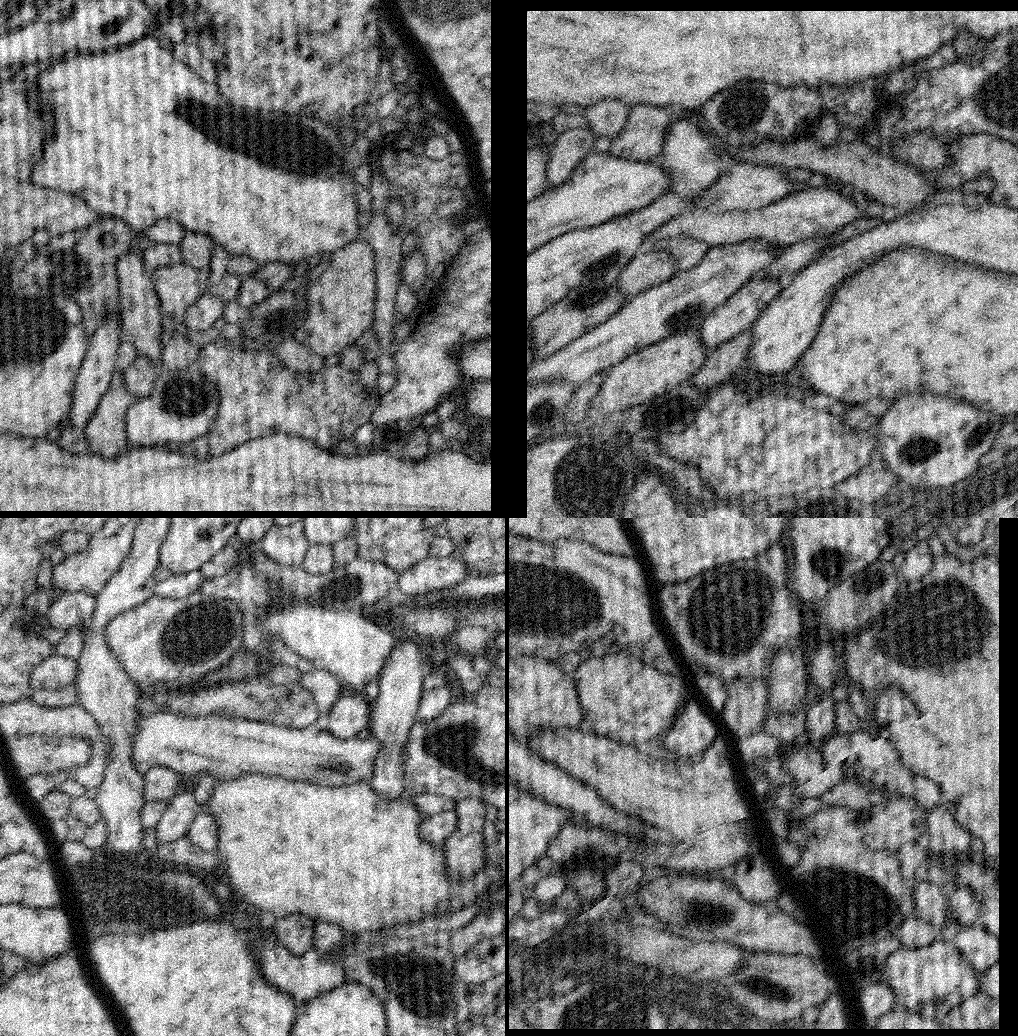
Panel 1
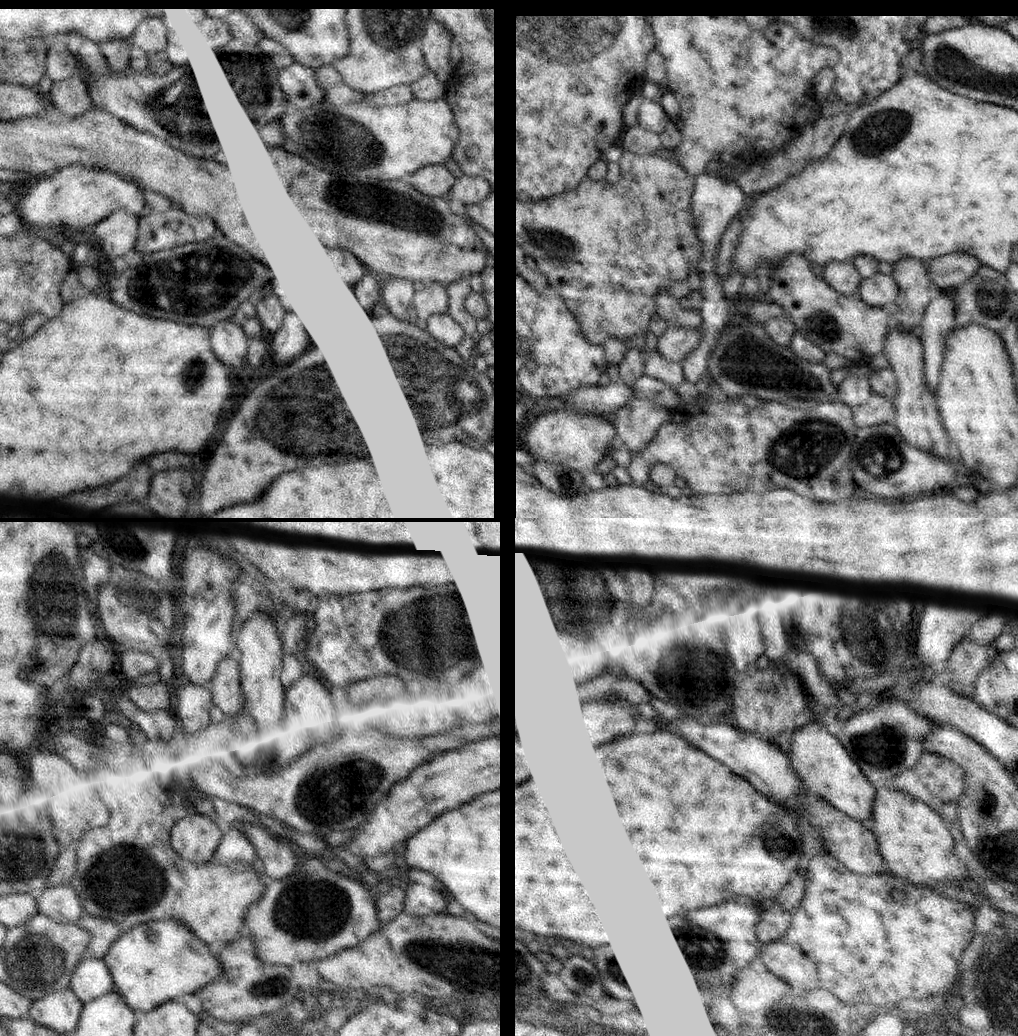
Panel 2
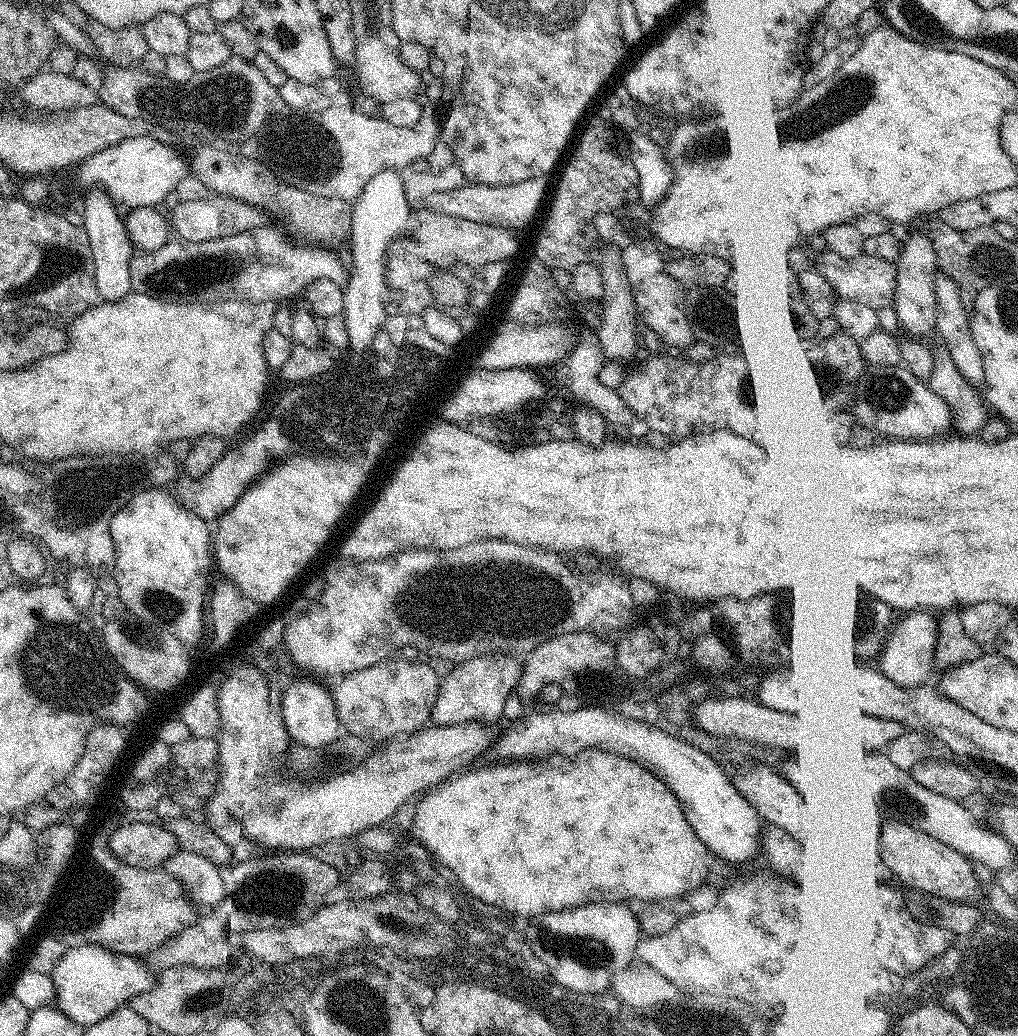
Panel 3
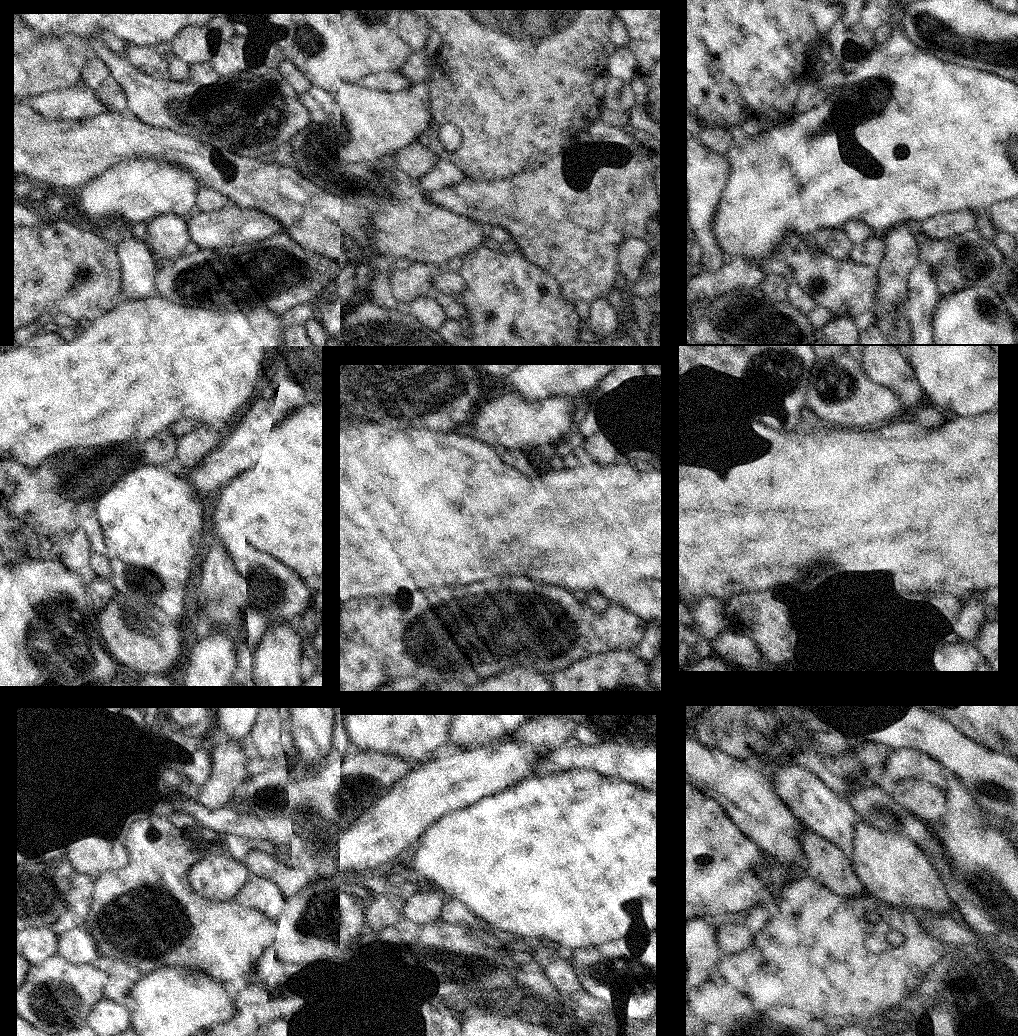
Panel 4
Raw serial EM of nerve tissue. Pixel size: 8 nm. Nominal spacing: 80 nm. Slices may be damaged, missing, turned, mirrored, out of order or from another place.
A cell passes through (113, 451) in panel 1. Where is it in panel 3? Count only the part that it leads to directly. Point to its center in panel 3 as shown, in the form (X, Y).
(949, 383)

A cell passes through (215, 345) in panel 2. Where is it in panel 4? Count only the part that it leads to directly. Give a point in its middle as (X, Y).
(296, 340)

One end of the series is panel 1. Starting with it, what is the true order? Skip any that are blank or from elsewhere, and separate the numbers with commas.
1, 3, 4, 2

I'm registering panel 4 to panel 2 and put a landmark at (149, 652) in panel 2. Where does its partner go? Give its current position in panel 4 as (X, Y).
(159, 678)

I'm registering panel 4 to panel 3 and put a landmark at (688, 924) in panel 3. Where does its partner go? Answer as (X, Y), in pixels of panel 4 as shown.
(753, 939)

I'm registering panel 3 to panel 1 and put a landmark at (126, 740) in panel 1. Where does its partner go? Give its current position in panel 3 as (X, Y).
(357, 256)

